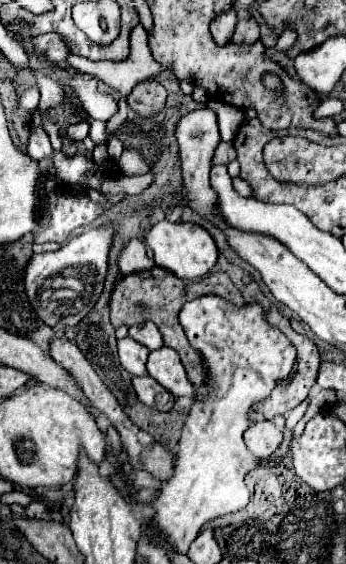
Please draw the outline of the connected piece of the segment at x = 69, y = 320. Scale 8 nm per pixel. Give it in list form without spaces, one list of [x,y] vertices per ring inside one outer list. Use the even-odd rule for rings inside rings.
[[[105,223],[73,237],[59,251],[33,255],[31,263],[27,265],[25,287],[31,305],[39,307],[39,317],[43,319],[43,323],[47,323],[49,327],[73,327],[97,303],[105,287],[113,235],[113,223]]]

